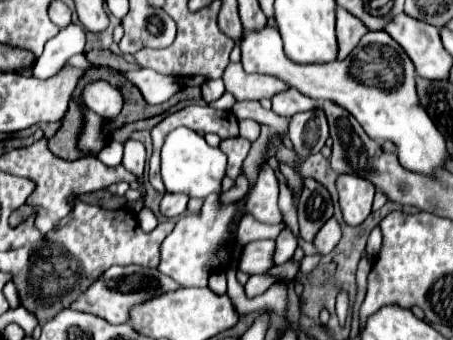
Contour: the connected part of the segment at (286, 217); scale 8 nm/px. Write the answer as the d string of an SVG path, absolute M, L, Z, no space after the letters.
M276 171L275 175L279 183L279 199L278 206L281 210L283 220L290 227L296 237L300 237L299 224L297 219L297 211L292 201L292 194L287 185L286 178L280 171Z

